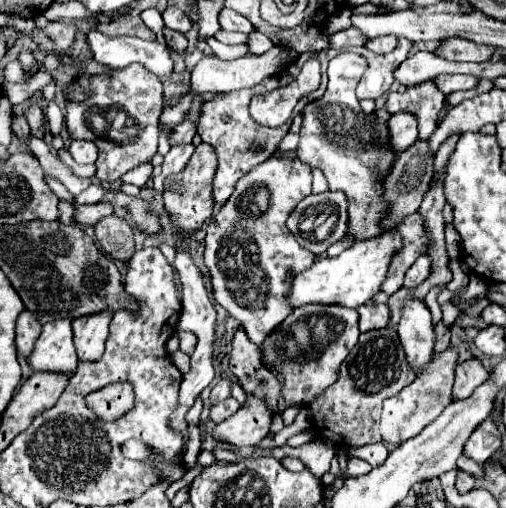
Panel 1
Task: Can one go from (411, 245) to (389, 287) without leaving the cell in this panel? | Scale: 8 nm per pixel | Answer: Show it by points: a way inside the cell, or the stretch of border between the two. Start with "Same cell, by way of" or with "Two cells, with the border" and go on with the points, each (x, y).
Same cell, by way of (401, 267)

